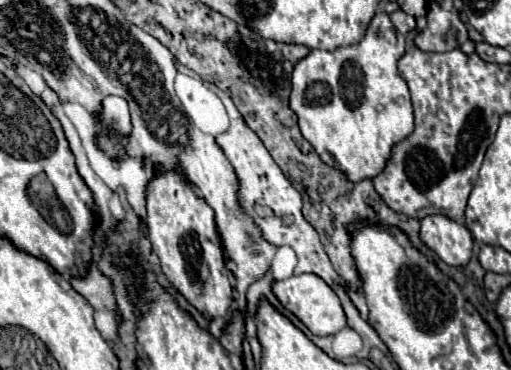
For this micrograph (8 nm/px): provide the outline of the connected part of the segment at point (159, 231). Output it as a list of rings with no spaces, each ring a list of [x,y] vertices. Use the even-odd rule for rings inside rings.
[[[180,172],[156,174],[146,192],[146,228],[152,250],[160,258],[160,268],[170,284],[204,316],[228,318],[234,302],[232,284],[224,266],[224,252],[218,244],[212,208],[194,196]]]

